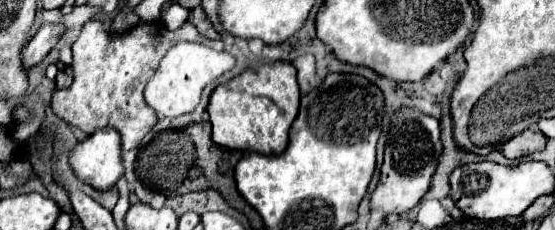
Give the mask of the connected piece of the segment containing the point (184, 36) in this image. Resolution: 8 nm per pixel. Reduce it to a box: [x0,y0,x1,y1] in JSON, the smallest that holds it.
[50,19,222,151]

